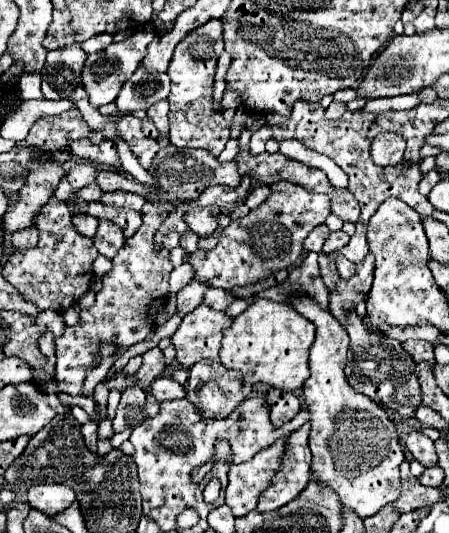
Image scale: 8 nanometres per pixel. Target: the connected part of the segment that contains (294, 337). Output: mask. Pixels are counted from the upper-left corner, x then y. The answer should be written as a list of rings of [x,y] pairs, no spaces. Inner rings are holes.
[[[256,299],[244,313],[234,317],[232,327],[224,331],[220,347],[220,363],[226,369],[242,373],[242,383],[266,383],[280,393],[296,393],[308,379],[308,349],[314,343],[316,327],[304,315],[300,315],[290,303],[276,303],[268,299]]]

